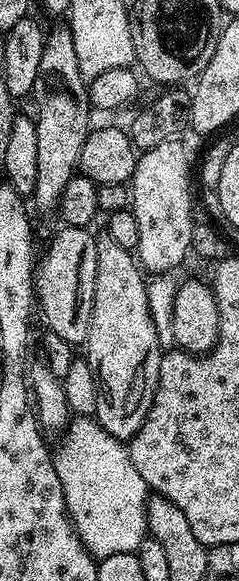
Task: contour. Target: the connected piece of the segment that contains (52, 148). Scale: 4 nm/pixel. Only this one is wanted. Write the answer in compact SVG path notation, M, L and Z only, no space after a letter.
M56 24L53 26L56 26L56 27L54 27L53 30L49 29L47 33L45 33L45 36L44 36L44 47L42 48L42 60L39 61L38 63L38 80L34 80L34 88L32 89L32 93L31 93L31 97L33 99L36 98L36 114L34 113L34 121L36 124L36 131L38 132L38 184L36 185L36 191L31 194L30 198L31 198L31 201L34 203L34 206L35 206L34 201L36 201L36 206L38 209L55 211L57 207L59 207L60 205L60 198L61 196L64 195L64 189L66 189L66 187L70 184L72 178L77 177L77 174L78 174L78 167L80 165L80 157L82 156L82 148L84 147L84 144L86 140L88 139L88 135L90 133L90 125L88 126L88 110L90 111L90 103L88 101L88 87L86 85L86 79L82 76L82 72L78 68L78 52L74 52L74 36L72 35L71 25Z

